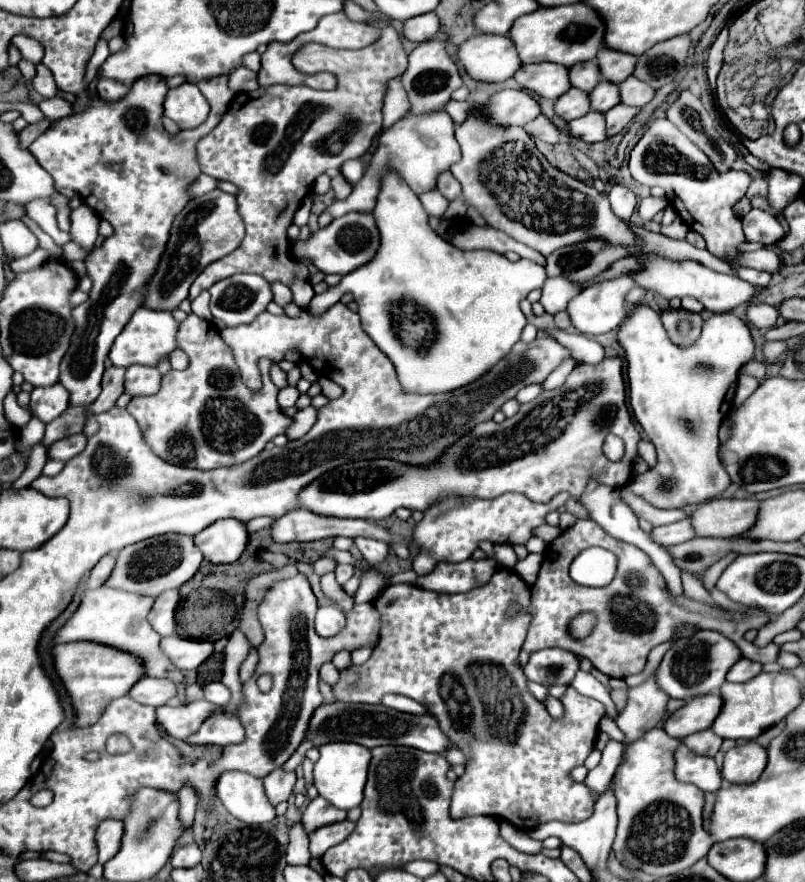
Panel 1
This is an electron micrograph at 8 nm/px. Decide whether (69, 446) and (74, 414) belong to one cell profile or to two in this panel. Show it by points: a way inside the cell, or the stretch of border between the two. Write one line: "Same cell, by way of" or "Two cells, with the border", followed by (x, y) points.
Two cells, with the border (46, 448), (48, 448), (52, 443), (54, 443), (54, 441), (59, 441), (61, 438), (64, 438), (65, 436), (72, 436), (75, 434), (82, 433)

